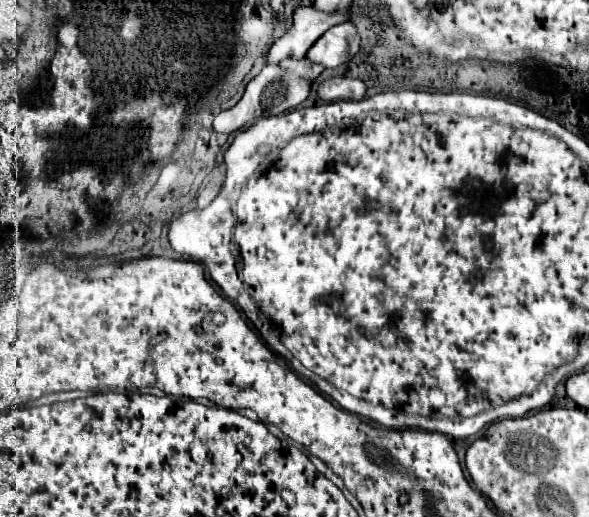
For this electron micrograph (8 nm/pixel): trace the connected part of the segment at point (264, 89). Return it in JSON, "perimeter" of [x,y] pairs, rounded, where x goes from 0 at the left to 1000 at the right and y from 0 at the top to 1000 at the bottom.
{"perimeter":[[[452,126],[441,145],[435,145],[421,164],[418,176],[411,184],[411,191],[394,207],[377,215],[367,230],[363,230],[363,250],[370,257],[397,257],[411,246],[418,246],[421,238],[431,234],[431,226],[448,226],[448,222],[475,222],[486,219],[492,211],[503,211],[513,195],[520,195],[526,180],[526,157],[496,141],[496,137],[482,137],[475,126]]]}

